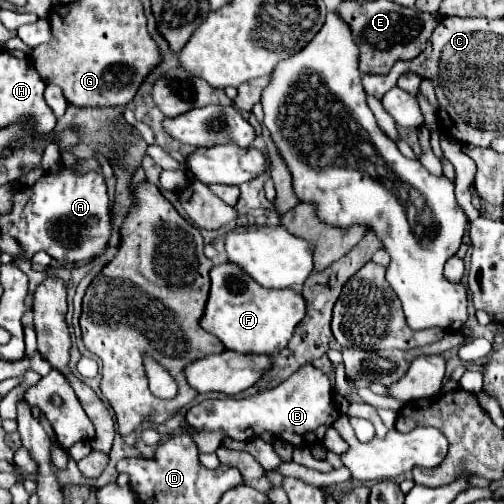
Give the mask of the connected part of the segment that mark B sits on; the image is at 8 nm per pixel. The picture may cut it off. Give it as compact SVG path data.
M300 367L288 381L280 383L270 391L260 391L246 399L216 399L204 401L190 407L186 413L186 423L196 431L226 431L236 441L254 439L262 431L272 433L290 445L314 445L322 443L324 433L340 417L334 405L334 391L330 379L316 367Z

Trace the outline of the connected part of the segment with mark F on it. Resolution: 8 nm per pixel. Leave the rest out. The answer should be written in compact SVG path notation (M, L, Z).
M220 263L210 271L212 289L206 303L206 313L200 325L220 337L226 349L238 353L264 353L276 355L288 345L294 335L296 325L306 315L306 301L302 293L294 289L266 289L258 285L248 273L244 273L236 263Z

